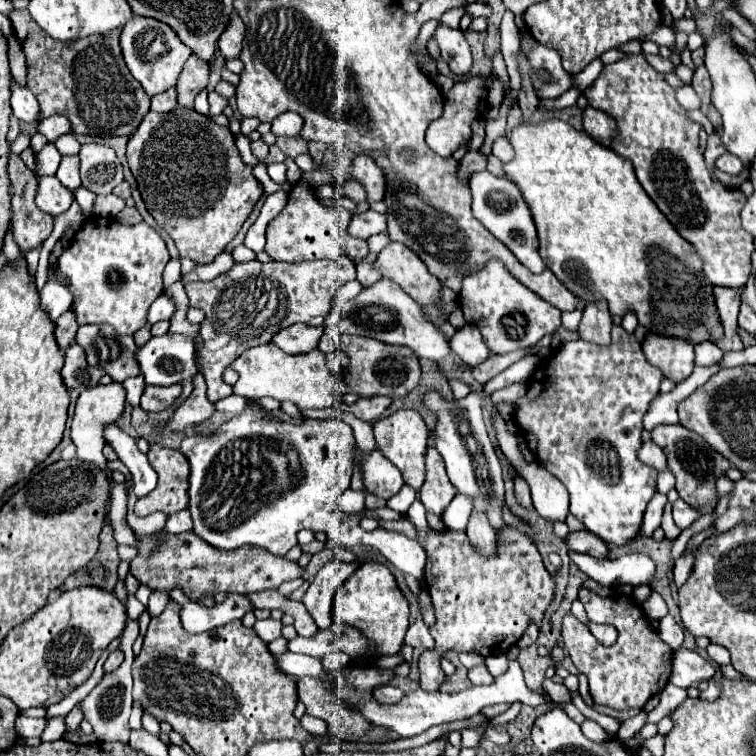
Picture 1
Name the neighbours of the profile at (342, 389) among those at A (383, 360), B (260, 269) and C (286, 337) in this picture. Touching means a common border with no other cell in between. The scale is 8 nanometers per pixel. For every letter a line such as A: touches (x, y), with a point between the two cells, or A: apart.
A: touches (348, 378)
B: touches (248, 349)
C: touches (290, 353)

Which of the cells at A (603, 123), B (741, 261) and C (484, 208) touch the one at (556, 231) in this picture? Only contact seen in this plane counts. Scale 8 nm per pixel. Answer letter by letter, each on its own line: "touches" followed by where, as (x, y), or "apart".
A: touches (594, 139)
B: touches (664, 215)
C: touches (532, 218)

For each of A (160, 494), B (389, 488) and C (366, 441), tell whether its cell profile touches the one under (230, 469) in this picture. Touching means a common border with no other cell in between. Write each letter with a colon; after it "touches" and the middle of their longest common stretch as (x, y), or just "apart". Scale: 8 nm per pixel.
A: touches (188, 475)
B: touches (352, 456)
C: touches (350, 426)

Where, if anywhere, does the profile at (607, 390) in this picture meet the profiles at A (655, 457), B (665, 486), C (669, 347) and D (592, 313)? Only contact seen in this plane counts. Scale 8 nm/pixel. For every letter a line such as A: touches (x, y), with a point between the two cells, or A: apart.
A: touches (642, 461)
B: touches (655, 481)
C: touches (651, 363)
D: touches (598, 343)

